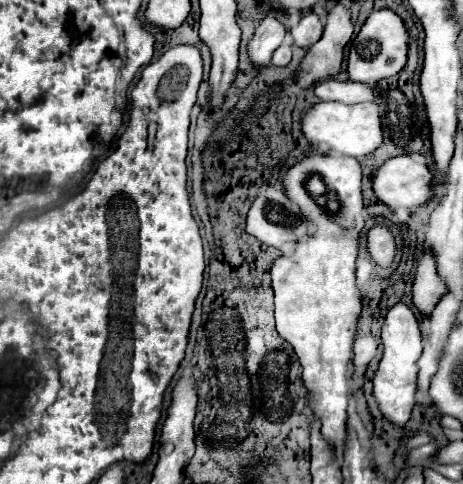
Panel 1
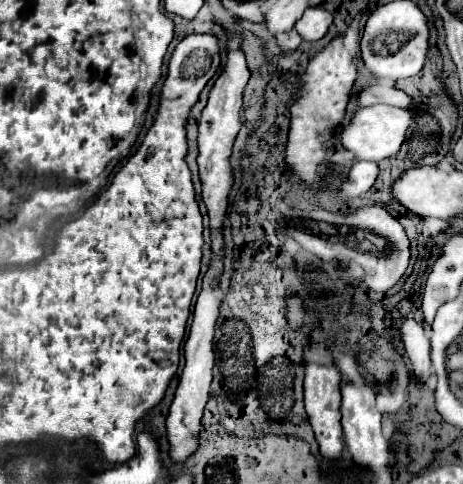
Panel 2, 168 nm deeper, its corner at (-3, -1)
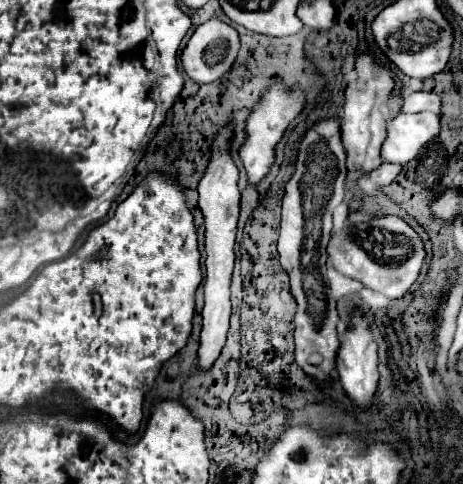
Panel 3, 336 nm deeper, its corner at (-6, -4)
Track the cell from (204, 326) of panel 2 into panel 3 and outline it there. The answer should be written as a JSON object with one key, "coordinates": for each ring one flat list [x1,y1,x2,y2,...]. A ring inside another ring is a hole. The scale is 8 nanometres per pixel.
{"coordinates":[[232,124,224,126,216,140,212,142,212,158,208,170,198,186,200,192,200,210,204,214,206,226,206,282,204,282,204,310,202,310,202,334,200,334,200,366,208,370,212,362,220,356,222,346,226,344,228,318,230,318,230,276,234,268,234,238,238,222,238,168,234,166,228,154,228,142,232,138]]}

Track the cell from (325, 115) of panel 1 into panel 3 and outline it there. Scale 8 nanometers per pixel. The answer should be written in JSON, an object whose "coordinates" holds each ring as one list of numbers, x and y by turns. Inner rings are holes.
{"coordinates":[[434,112,398,114,390,120,386,144,382,146,382,160,406,164,414,160,420,150,440,134,440,116]]}

